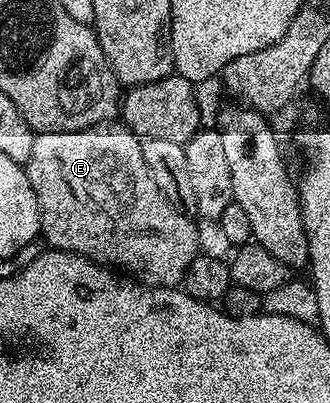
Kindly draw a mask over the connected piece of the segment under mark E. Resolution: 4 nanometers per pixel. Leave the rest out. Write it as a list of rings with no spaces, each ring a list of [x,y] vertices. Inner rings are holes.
[[[99,126],[81,132],[40,132],[36,135],[33,142],[33,154],[29,154],[25,171],[29,182],[33,186],[33,194],[37,198],[42,239],[52,249],[60,252],[73,252],[76,256],[84,256],[86,260],[96,264],[110,266],[115,270],[122,270],[145,284],[152,286],[182,285],[184,274],[186,274],[189,266],[201,252],[201,248],[199,248],[199,232],[195,229],[194,224],[196,221],[192,217],[178,212],[165,198],[165,194],[161,194],[157,182],[153,182],[153,174],[149,174],[149,166],[145,166],[145,154],[143,153],[140,137],[136,136],[134,132],[130,132],[125,126],[118,126],[119,128],[111,127],[115,126]]]

